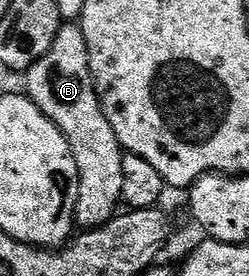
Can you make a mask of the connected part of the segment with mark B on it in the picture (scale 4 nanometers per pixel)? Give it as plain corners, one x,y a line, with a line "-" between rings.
73,21
62,25
51,49
24,72
23,79
29,98
65,134
75,157
79,173
76,226
81,229
102,227
118,210
117,203
122,202
125,155
121,142
115,137
115,129
111,129
101,108
89,68
87,41
80,26

